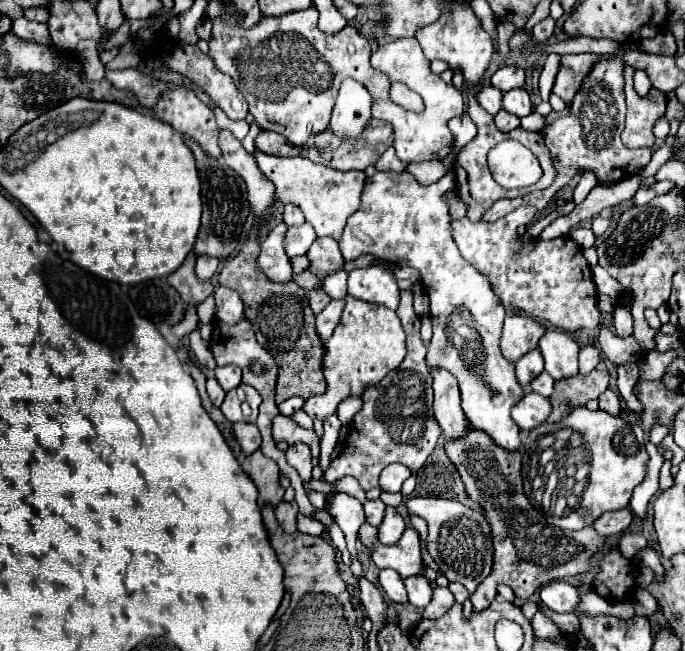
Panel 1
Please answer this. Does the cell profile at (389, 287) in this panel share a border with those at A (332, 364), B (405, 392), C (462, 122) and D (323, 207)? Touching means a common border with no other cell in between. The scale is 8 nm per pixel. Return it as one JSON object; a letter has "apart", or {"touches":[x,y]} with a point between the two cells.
{"A":{"touches":[370,302]},"B":{"touches":[399,299]},"C":"apart","D":"apart"}

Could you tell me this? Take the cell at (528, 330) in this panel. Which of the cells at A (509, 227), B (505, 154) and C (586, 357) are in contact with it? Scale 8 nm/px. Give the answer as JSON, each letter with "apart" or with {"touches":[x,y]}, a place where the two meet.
{"A":{"touches":[535,319]},"B":"apart","C":"apart"}

